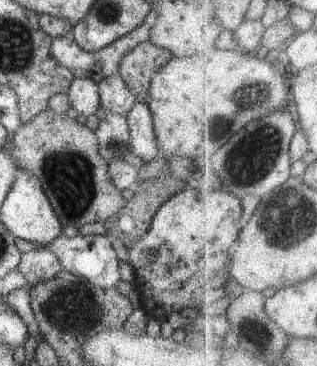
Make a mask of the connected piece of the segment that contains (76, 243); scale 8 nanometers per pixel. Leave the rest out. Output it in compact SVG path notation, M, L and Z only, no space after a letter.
M60 235L56 239L52 239L50 243L41 245L40 243L32 243L30 241L17 240L16 247L20 253L28 253L28 251L36 251L36 249L49 249L58 257L60 265L63 269L76 275L88 279L90 283L100 288L111 288L117 286L121 281L120 269L118 267L118 255L112 246L112 243L103 236L87 235L68 238Z

